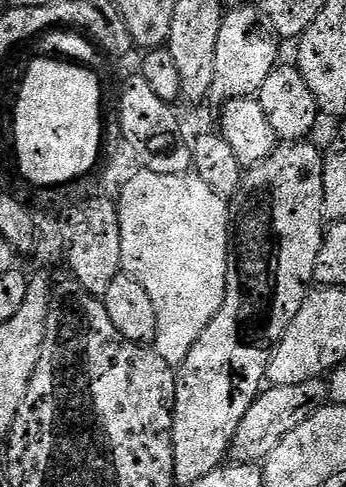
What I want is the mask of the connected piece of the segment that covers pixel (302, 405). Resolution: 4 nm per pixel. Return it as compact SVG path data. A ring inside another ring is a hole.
M324 380L304 381L290 385L274 384L266 388L258 397L247 415L243 415L243 423L239 423L239 431L233 440L231 457L237 463L261 463L279 447L279 443L299 423L303 423L312 413L319 411L330 400L329 387Z

